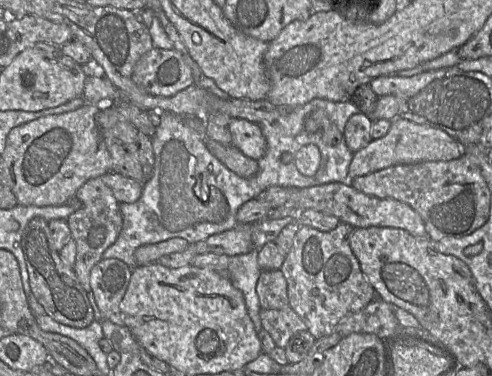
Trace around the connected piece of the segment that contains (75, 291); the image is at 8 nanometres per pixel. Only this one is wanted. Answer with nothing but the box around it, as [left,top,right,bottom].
[21,217,94,328]

